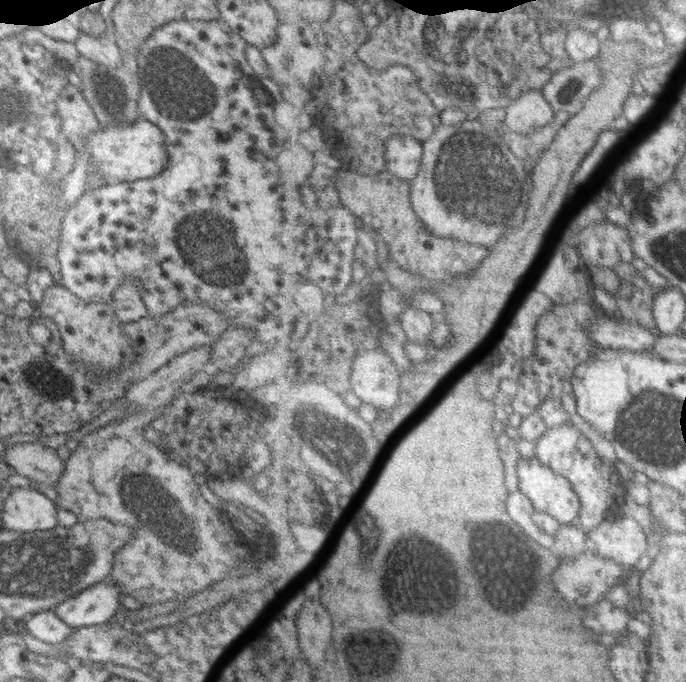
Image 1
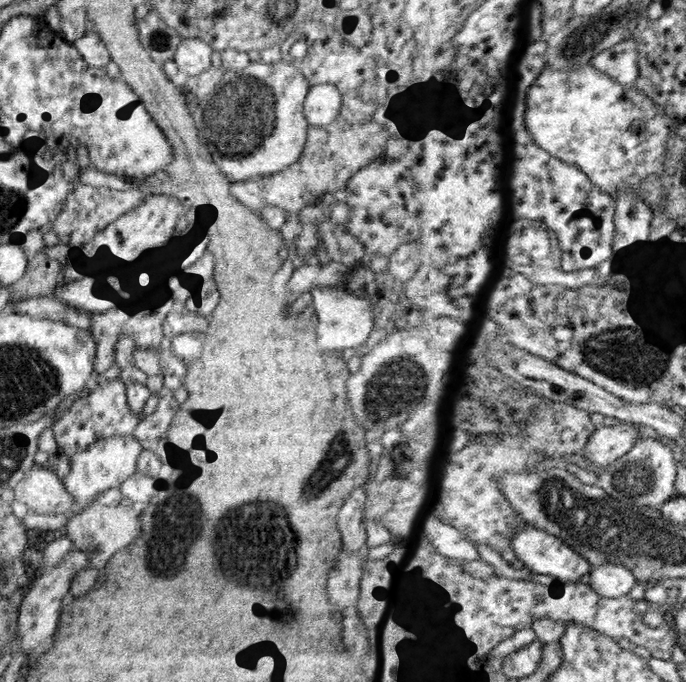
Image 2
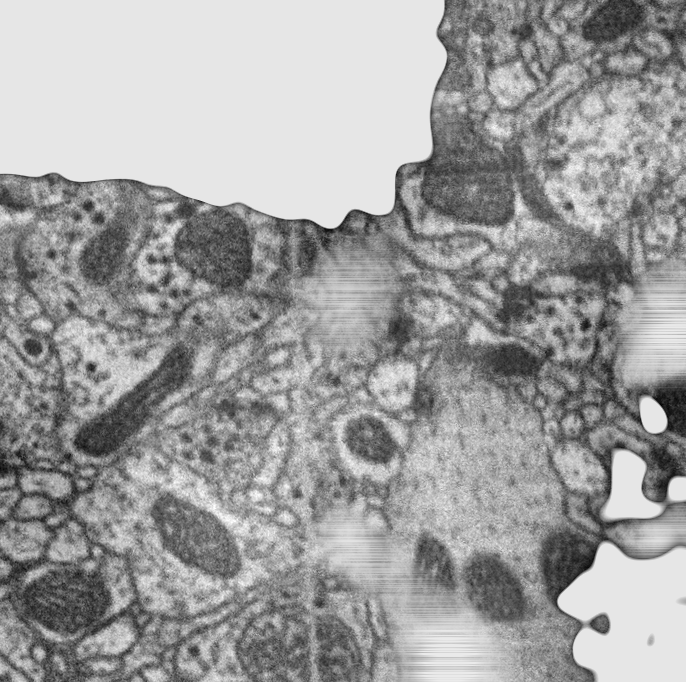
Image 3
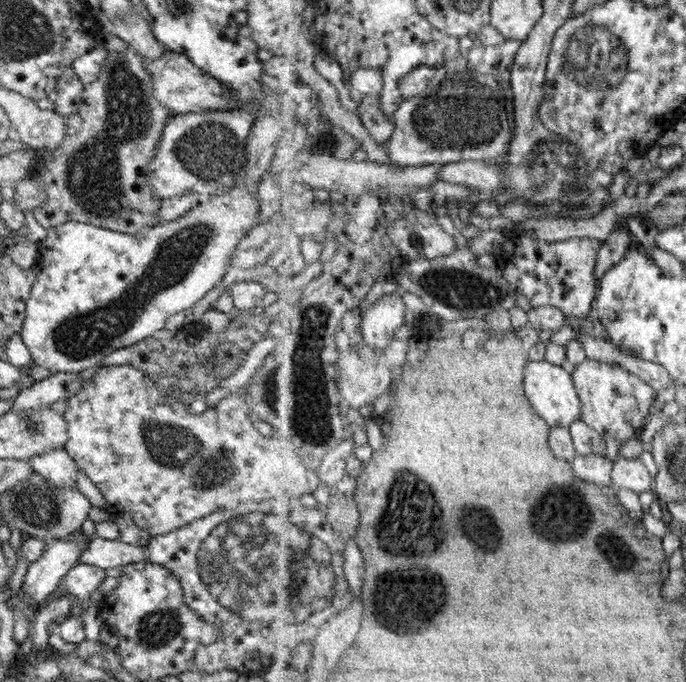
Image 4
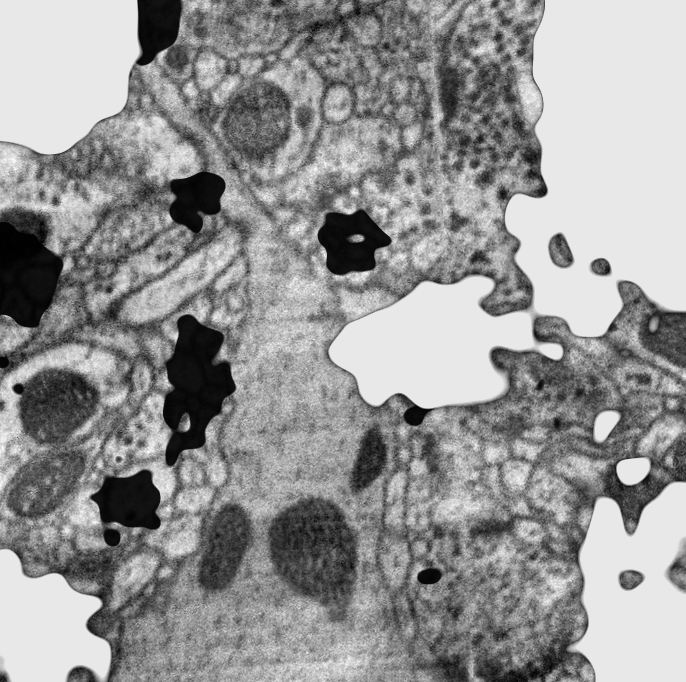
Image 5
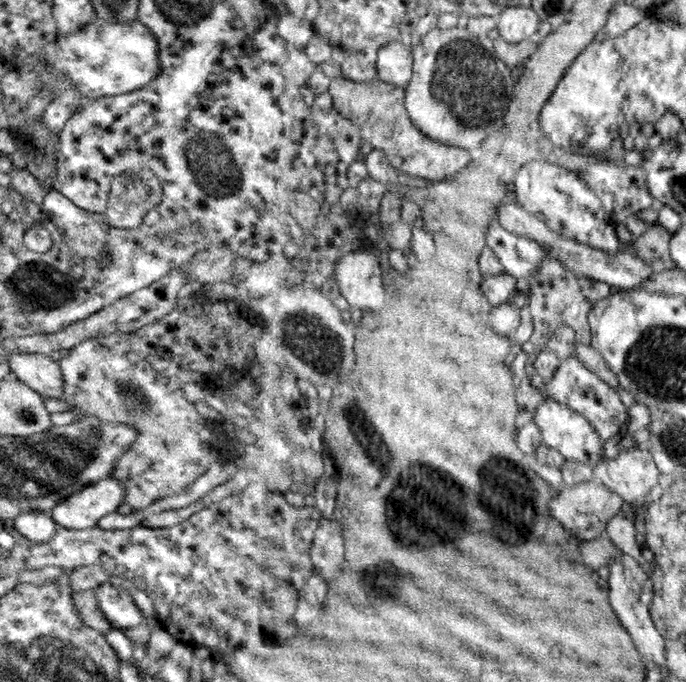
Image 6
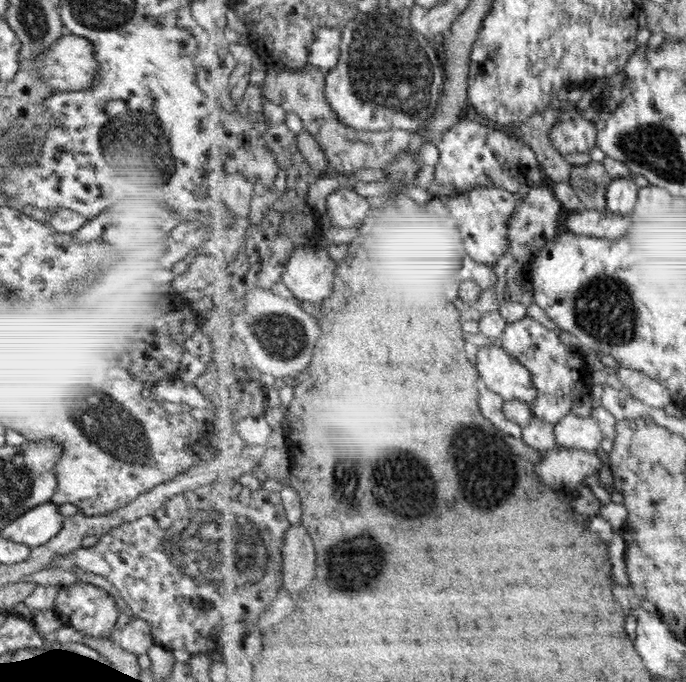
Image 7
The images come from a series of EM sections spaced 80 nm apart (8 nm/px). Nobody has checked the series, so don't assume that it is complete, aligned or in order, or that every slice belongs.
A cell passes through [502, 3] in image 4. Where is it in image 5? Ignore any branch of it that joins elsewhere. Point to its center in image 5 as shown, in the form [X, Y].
[208, 69]

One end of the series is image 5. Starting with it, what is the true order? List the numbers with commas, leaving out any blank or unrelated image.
5, 2, 6, 1, 7, 3, 4

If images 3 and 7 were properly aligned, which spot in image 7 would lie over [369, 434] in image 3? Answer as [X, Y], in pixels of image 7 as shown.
[288, 331]

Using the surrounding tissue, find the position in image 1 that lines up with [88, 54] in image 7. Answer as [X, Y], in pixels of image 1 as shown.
[166, 144]

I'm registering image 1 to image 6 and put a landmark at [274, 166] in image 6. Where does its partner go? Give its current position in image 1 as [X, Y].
[278, 257]

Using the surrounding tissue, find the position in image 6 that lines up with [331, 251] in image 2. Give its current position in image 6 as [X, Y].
[372, 207]

